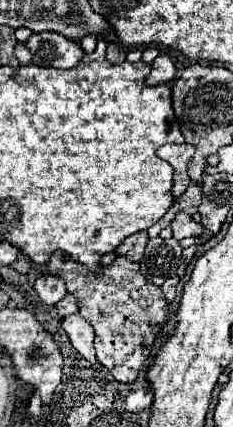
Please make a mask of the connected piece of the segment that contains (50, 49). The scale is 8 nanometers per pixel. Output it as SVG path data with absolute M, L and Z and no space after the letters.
M35 33L25 45L33 55L33 63L39 67L69 69L85 55L77 41L67 41L59 33Z

